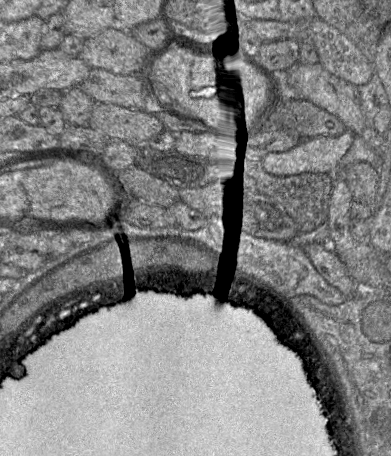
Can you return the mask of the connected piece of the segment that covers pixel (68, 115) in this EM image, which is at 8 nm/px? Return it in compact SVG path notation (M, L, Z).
M74 87L63 92L58 108L68 126L86 126L94 105L95 101L81 87Z

